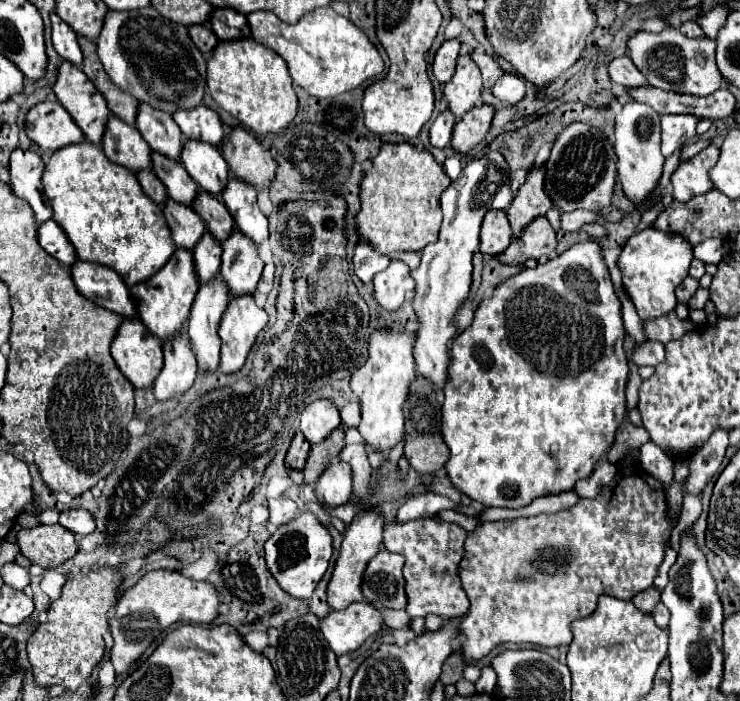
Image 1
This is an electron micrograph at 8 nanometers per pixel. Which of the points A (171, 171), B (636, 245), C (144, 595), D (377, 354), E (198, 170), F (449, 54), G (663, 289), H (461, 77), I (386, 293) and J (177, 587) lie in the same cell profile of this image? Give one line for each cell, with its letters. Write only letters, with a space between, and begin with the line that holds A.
A
B G
C J
D
E
F
H
I

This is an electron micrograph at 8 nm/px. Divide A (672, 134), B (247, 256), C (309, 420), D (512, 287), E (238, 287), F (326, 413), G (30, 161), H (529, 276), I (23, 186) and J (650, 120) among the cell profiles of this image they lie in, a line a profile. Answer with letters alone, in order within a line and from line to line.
A
B E
C F
D H
G I
J

